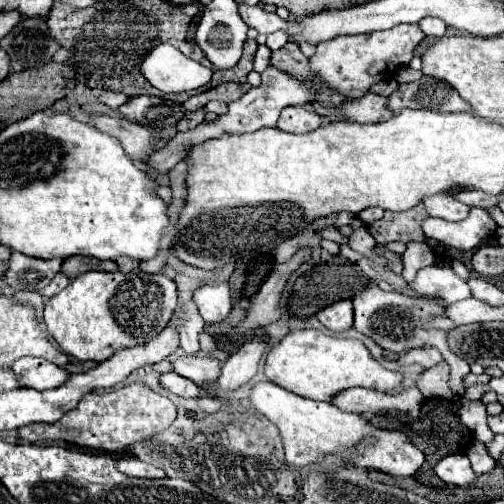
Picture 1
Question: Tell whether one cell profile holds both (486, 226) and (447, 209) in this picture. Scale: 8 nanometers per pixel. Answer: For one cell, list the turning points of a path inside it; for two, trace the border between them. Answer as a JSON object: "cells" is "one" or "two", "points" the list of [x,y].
{"cells":"two","points":[[428,216],[441,218],[445,221],[457,222],[466,219],[467,215],[469,215],[469,211],[472,208]]}

